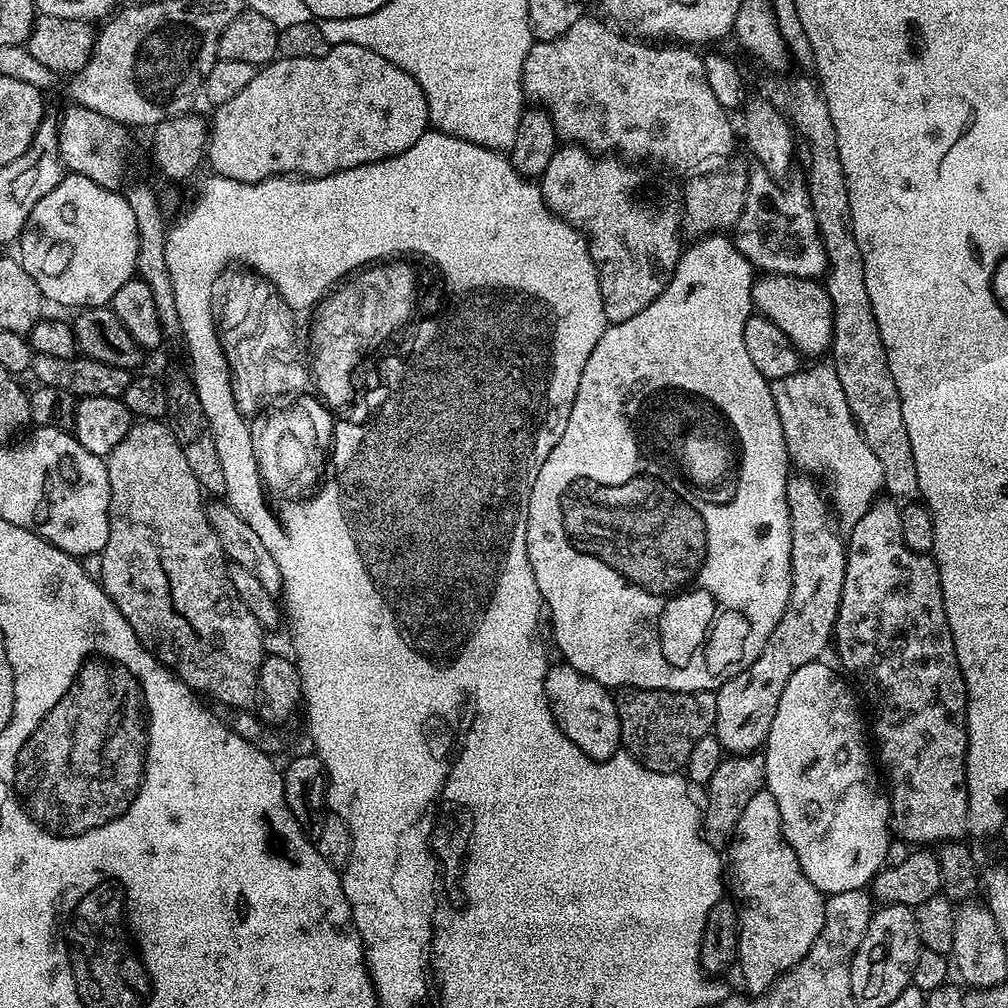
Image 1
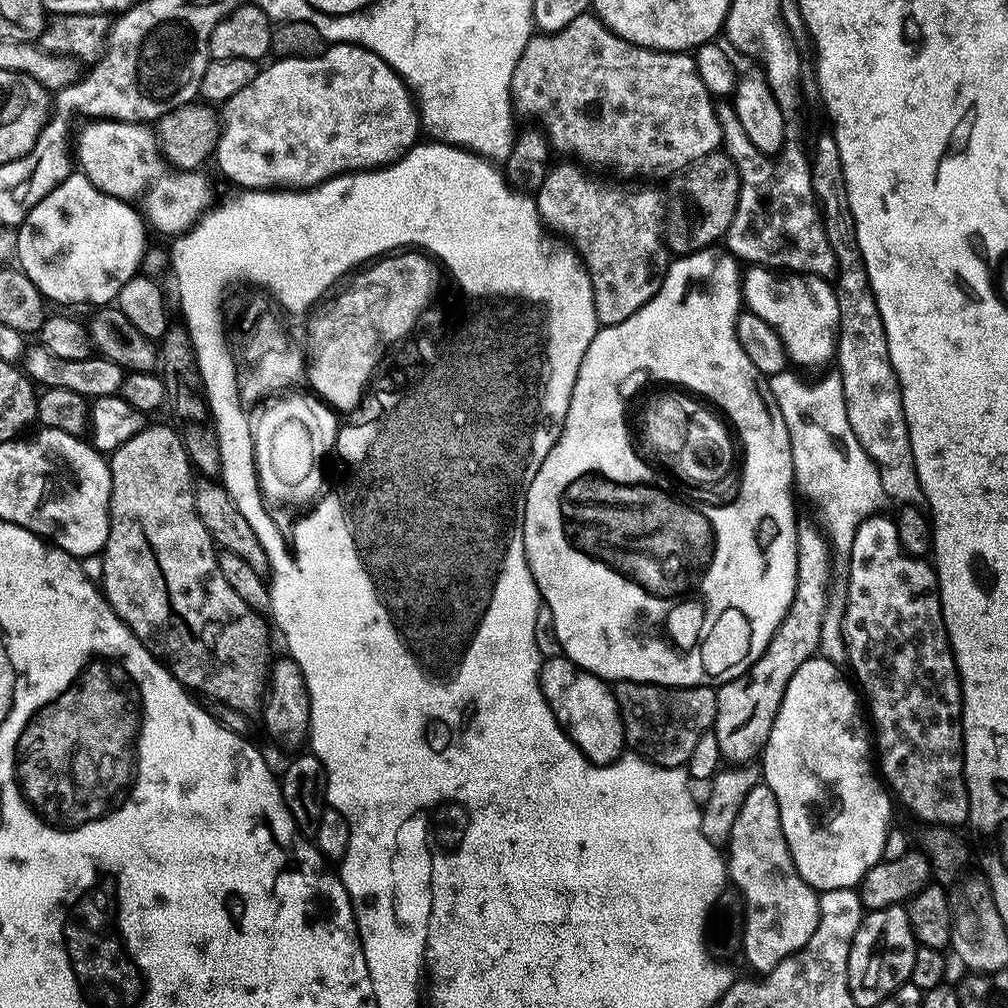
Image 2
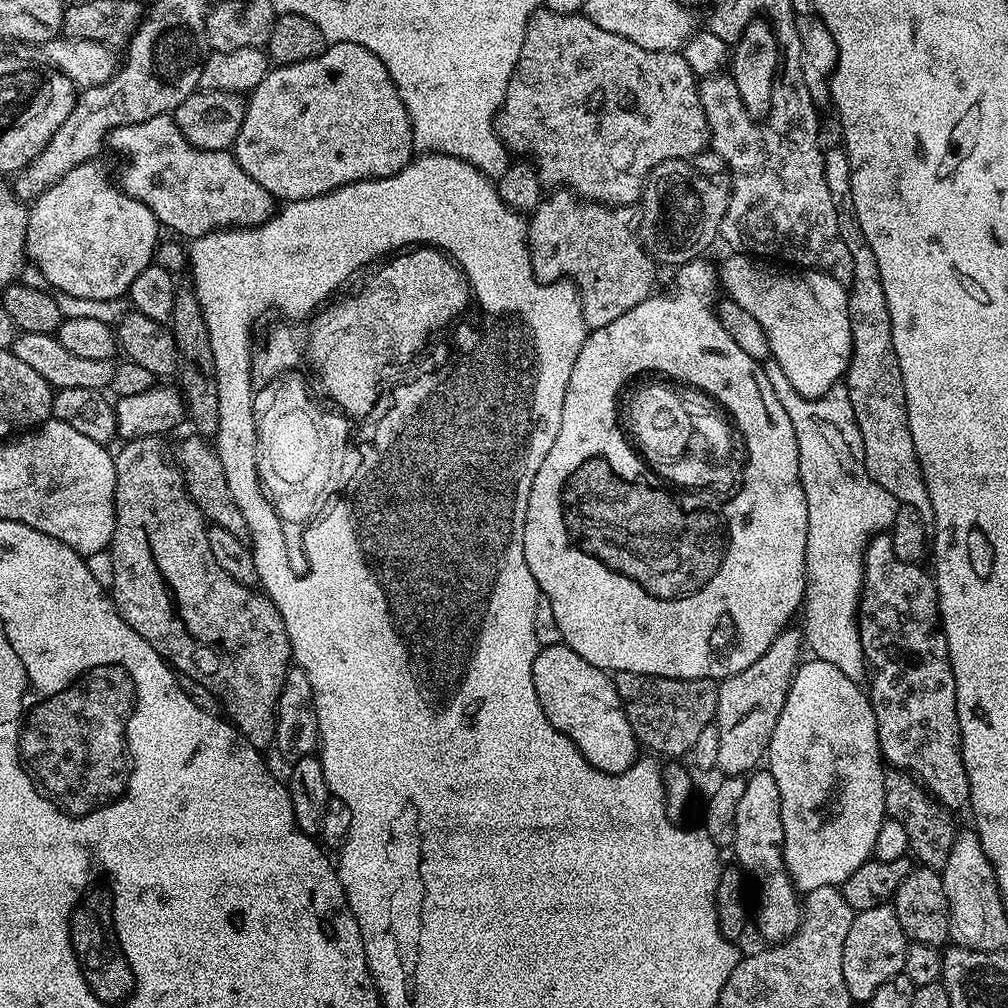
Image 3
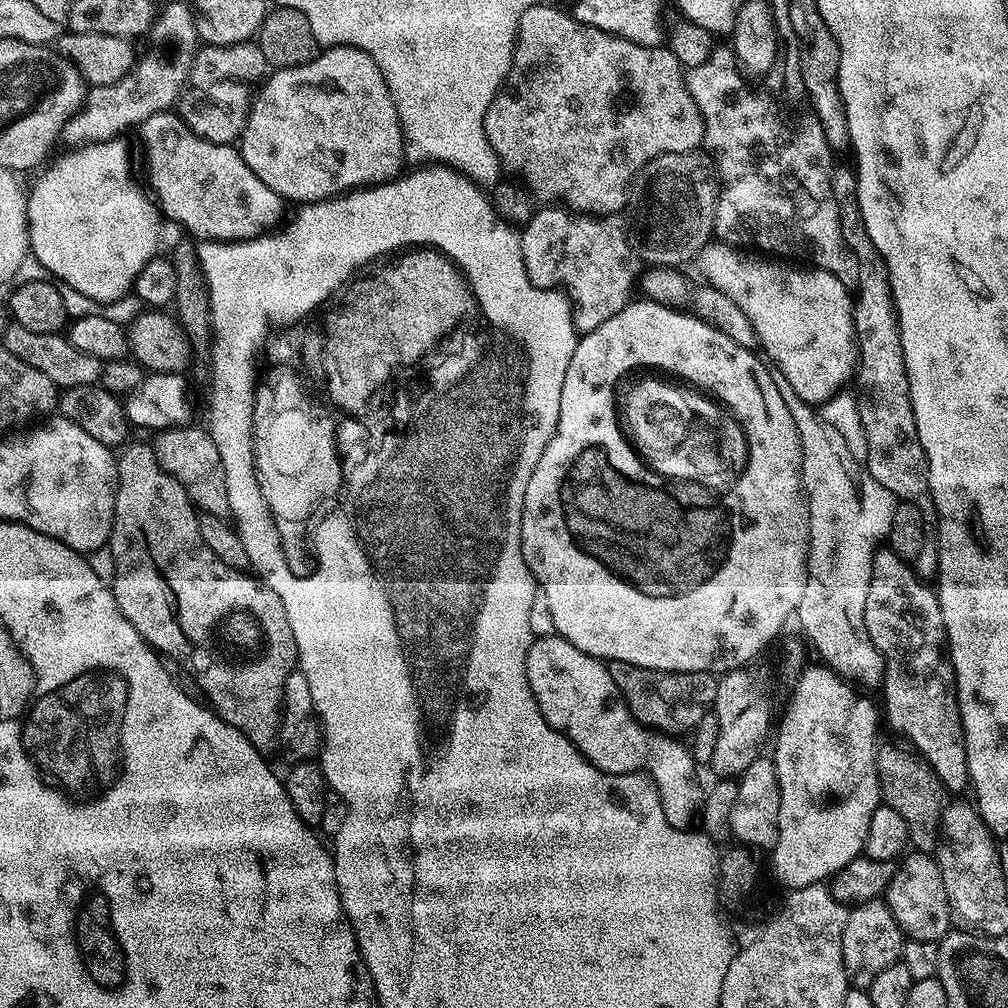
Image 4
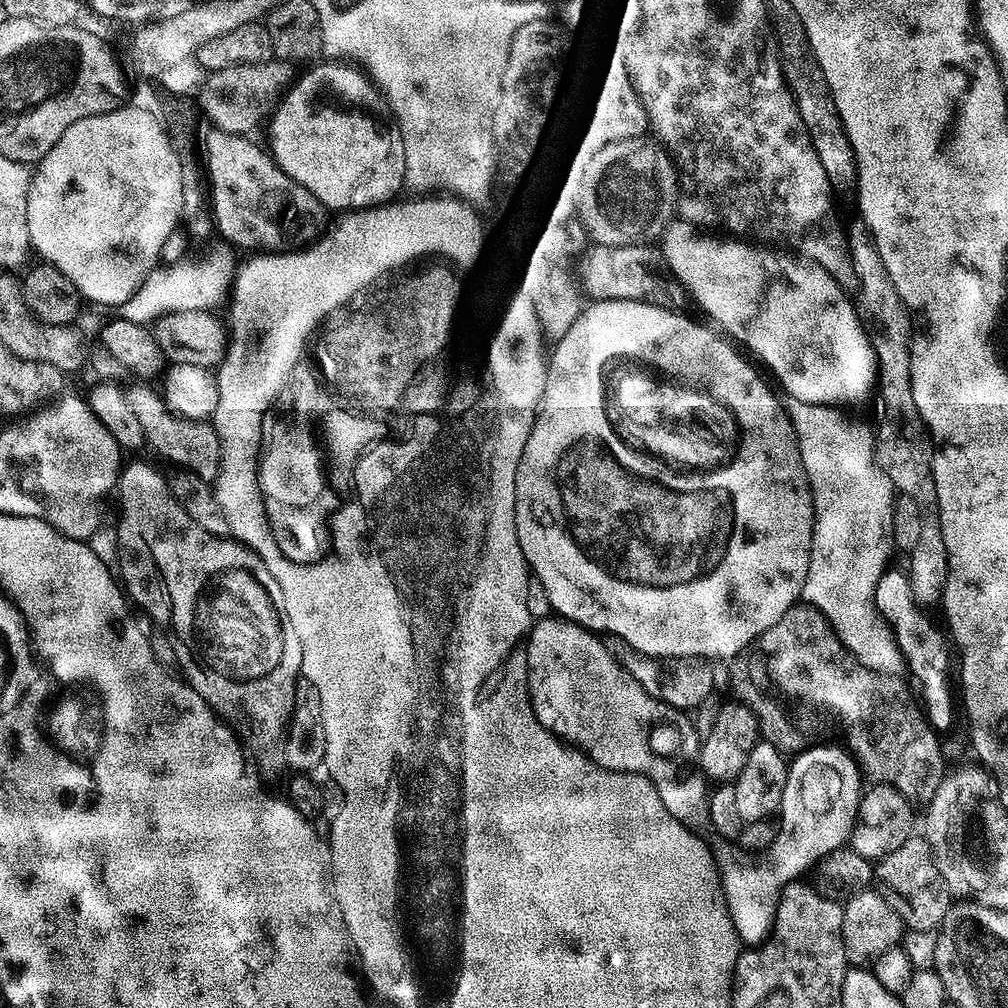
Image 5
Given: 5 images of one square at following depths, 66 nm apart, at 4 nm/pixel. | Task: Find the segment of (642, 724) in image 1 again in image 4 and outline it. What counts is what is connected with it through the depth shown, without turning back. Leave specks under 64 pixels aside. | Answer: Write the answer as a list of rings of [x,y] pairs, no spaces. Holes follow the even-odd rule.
[[[628,666],[623,669],[624,673],[616,676],[616,686],[619,695],[623,697],[632,715],[645,726],[651,726],[653,729],[669,734],[680,734],[683,728],[691,729],[694,724],[693,717],[688,716],[664,716],[664,708],[692,708],[695,704],[708,704],[704,706],[712,706],[716,703],[716,686],[717,677],[711,672],[681,672],[675,678],[670,678],[666,672],[650,672],[645,671],[643,675],[637,669]]]

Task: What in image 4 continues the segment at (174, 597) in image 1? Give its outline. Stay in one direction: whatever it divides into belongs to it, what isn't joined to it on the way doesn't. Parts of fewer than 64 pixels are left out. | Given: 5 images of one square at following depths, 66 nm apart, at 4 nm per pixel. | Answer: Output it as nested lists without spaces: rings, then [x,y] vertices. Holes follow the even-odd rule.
[[[135,442],[129,443],[119,453],[116,475],[118,477],[116,509],[112,519],[112,532],[108,536],[106,547],[114,554],[114,562],[116,563],[116,577],[110,587],[114,598],[118,602],[118,610],[122,610],[122,614],[130,622],[130,626],[134,626],[134,630],[138,630],[140,637],[157,653],[172,655],[185,670],[192,673],[200,687],[203,699],[207,701],[217,716],[221,716],[230,726],[234,726],[234,730],[246,734],[248,741],[260,752],[271,754],[275,748],[277,751],[280,739],[280,718],[282,709],[286,704],[284,698],[286,678],[298,664],[294,630],[290,630],[290,622],[288,621],[286,606],[282,602],[282,598],[278,598],[278,594],[274,590],[270,590],[268,585],[257,579],[255,575],[252,575],[253,577],[247,576],[249,574],[247,571],[231,568],[226,562],[222,562],[217,554],[214,554],[214,550],[210,550],[210,547],[199,536],[197,509],[192,501],[188,499],[184,487],[166,471],[163,463],[158,459],[158,452],[155,452],[150,445],[135,444]]]

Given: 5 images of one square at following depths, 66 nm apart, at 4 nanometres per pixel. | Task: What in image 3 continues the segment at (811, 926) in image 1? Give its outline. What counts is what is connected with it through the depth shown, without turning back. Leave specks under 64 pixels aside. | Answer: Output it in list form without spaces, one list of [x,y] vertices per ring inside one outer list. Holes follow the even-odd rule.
[[[756,770],[747,777],[746,790],[738,801],[738,814],[734,814],[734,834],[735,859],[753,881],[756,879],[756,888],[760,891],[756,924],[768,942],[783,942],[794,935],[800,926],[802,900],[797,885],[792,883],[784,871],[782,798],[778,794],[778,782],[774,782],[772,772]]]

